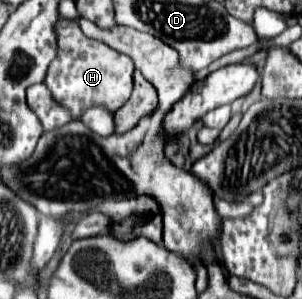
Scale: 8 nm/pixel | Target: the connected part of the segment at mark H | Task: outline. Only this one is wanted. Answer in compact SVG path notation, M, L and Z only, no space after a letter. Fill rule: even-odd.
M60 19L56 23L56 35L58 35L58 53L56 59L50 63L46 71L44 85L52 93L52 99L56 103L62 103L72 113L72 119L80 119L82 111L88 111L90 107L106 107L110 113L116 113L132 93L132 73L134 63L112 47L106 47L106 43L90 39L78 29L78 23L72 19Z

